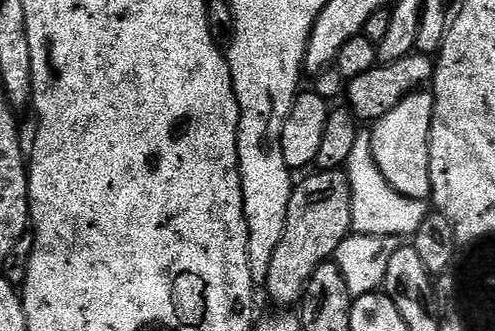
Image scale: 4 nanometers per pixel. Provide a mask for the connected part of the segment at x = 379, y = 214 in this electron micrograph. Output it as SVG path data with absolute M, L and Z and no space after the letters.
M359 132L354 154L350 156L348 176L352 191L352 229L355 234L401 239L413 238L414 232L426 218L427 202L408 199L400 195L400 191L393 189L388 179L380 175L380 167L376 167L376 159L372 155L369 132Z

